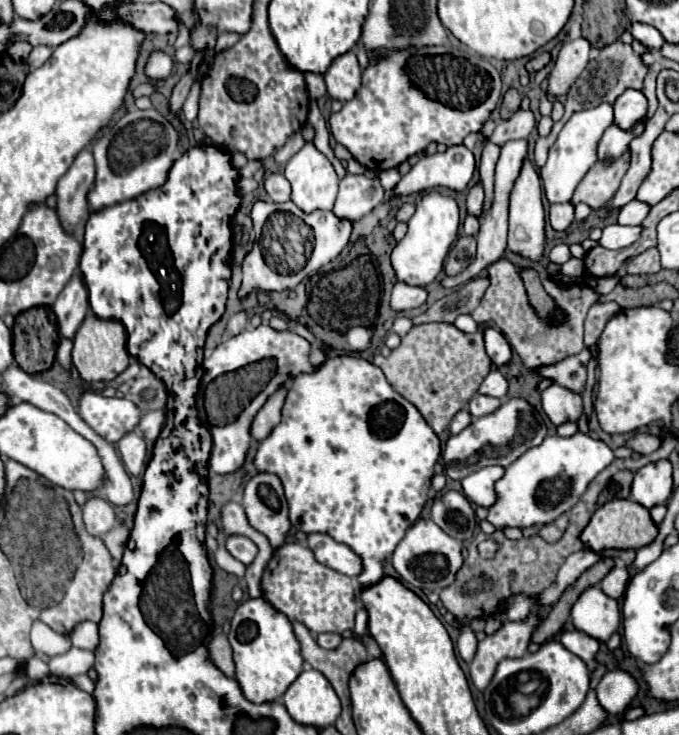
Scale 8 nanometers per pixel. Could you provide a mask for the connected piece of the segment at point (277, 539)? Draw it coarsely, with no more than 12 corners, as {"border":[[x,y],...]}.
{"border":[[277,475],[249,479],[243,509],[277,549],[291,527]]}

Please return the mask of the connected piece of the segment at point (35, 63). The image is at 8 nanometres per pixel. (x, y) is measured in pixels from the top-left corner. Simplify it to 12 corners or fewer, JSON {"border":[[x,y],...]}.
{"border":[[33,47],[27,63],[31,67],[41,65],[51,57],[53,49]]}

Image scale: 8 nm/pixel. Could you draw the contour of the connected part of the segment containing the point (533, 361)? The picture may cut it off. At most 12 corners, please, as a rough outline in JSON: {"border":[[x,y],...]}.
{"border":[[507,259],[491,263],[477,323],[495,323],[525,367],[581,353],[589,285],[547,293],[543,321]]}

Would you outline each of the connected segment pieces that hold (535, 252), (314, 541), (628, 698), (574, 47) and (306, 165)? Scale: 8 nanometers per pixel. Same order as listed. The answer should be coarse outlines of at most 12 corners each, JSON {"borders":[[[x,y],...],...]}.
{"borders":[[[525,159],[511,189],[507,247],[537,261],[545,245],[541,181]],[[311,533],[307,545],[319,563],[357,577],[363,561],[327,533]],[[613,669],[595,691],[609,715],[625,713],[639,683],[631,673]],[[583,37],[563,45],[549,73],[549,93],[565,95],[587,65]],[[307,143],[285,165],[291,201],[333,209],[337,173]]]}

